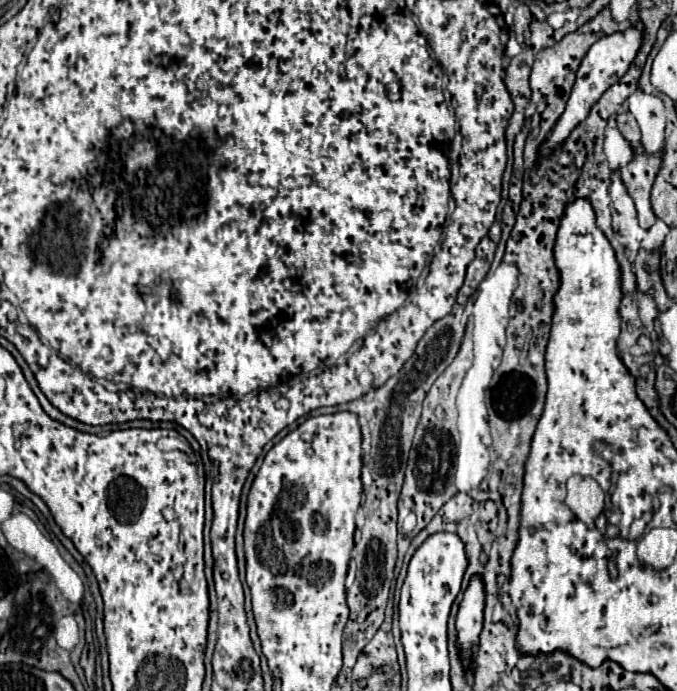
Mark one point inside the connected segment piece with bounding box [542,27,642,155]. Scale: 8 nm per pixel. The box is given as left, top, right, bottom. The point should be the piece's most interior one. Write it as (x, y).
(609, 58)

